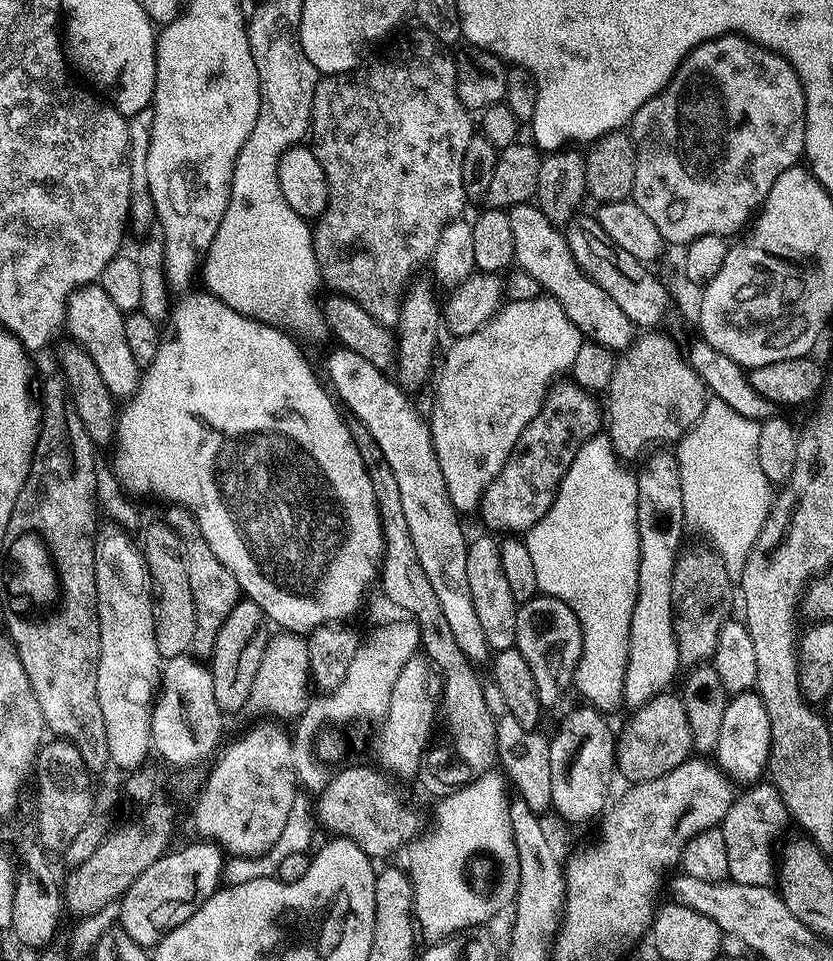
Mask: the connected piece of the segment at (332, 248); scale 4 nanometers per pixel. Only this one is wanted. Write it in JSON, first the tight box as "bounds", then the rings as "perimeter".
{"bounds":[310,34,474,326],"perimeter":[[[419,34],[408,44],[405,56],[396,56],[393,60],[380,60],[377,64],[365,63],[351,72],[339,72],[336,76],[324,76],[314,90],[312,103],[312,123],[310,125],[310,147],[312,153],[322,162],[322,174],[326,174],[328,183],[328,201],[326,210],[316,217],[312,228],[312,245],[318,262],[320,279],[329,293],[344,296],[352,300],[366,312],[374,322],[385,326],[400,323],[400,301],[413,279],[416,267],[427,261],[438,246],[438,238],[444,227],[461,215],[464,208],[464,188],[466,182],[462,178],[462,154],[466,154],[466,146],[474,134],[474,120],[469,109],[462,106],[456,90],[456,62],[453,53],[433,36]]]}

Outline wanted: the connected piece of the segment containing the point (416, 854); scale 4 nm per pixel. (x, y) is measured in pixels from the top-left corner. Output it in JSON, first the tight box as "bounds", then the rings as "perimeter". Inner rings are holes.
{"bounds":[409,772,520,943],"perimeter":[[[491,772],[475,779],[464,788],[459,788],[448,796],[441,797],[432,816],[432,825],[409,845],[409,879],[412,882],[413,915],[418,928],[424,934],[427,943],[441,943],[455,937],[460,931],[472,928],[496,915],[498,910],[511,907],[518,895],[520,862],[516,835],[513,832],[514,811],[510,786],[506,778],[498,772]],[[486,854],[498,862],[498,876],[492,892],[487,895],[476,890],[468,880],[468,864],[478,855]]]}

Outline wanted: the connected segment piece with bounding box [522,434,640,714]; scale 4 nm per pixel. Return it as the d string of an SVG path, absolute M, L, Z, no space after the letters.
M607 435L591 436L578 450L566 478L562 478L550 510L528 529L522 540L534 562L539 591L566 602L580 623L582 654L572 679L575 691L580 691L596 711L605 714L618 711L624 704L630 618L636 601L640 557L640 538L636 532L636 482L632 478L624 480L624 468L620 464L623 464L621 457L617 456Z

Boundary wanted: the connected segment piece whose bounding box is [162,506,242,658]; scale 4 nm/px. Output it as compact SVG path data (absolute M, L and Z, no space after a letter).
M175 506L169 507L167 510L169 512L162 516L162 520L170 530L174 530L174 534L178 534L178 538L184 546L186 574L190 574L190 591L194 594L196 633L191 651L197 657L208 658L212 655L212 647L218 638L218 630L222 630L230 610L234 610L234 606L240 603L242 593L234 574L230 574L230 570L226 570L226 566L222 566L222 562L218 562L214 550L210 550L210 546L202 538L194 514L190 510Z

